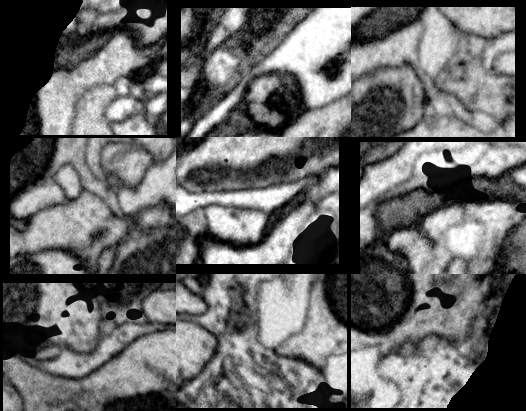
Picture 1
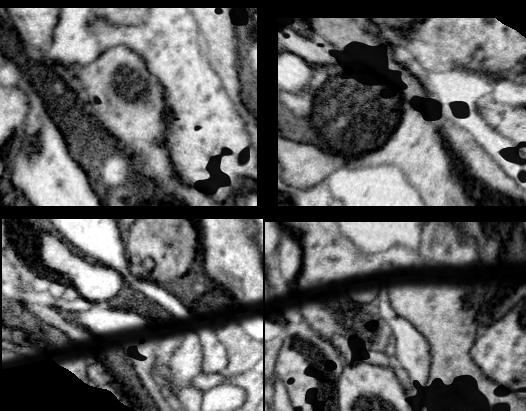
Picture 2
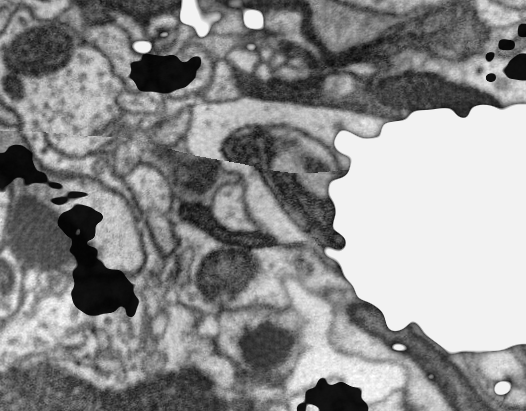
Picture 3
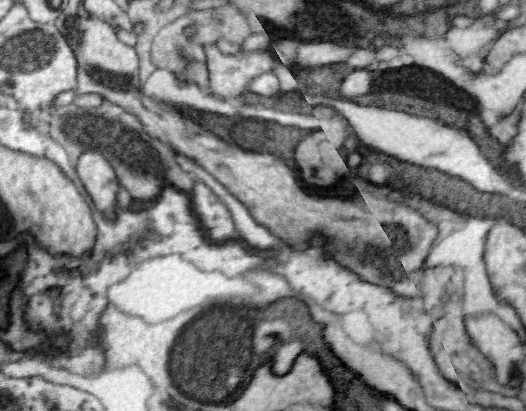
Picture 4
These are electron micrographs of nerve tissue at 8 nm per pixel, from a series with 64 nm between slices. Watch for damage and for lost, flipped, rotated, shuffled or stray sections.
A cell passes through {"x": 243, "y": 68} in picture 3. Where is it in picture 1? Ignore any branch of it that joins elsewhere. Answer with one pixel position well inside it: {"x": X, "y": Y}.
{"x": 123, "y": 107}

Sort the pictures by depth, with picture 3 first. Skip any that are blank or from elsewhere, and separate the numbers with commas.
3, 1, 4, 2

